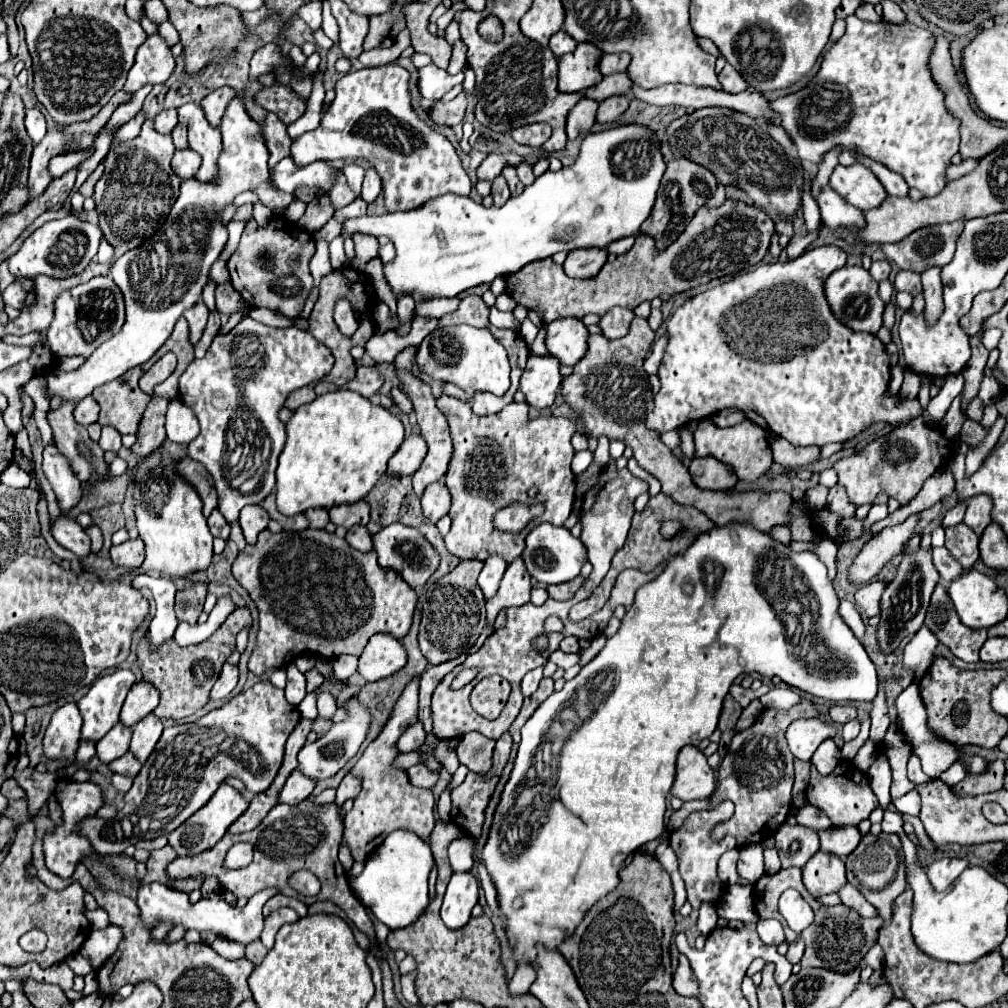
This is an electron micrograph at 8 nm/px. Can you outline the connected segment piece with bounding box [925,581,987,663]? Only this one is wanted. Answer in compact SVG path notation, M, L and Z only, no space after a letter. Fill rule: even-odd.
M939 581L933 591L931 605L929 605L927 617L925 617L925 625L959 659L963 659L967 663L979 661L979 649L987 639L987 629L969 629L959 621L955 607L949 601L947 587L943 581Z

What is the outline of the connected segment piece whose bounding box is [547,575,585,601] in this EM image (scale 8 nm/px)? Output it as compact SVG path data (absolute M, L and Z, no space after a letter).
M575 577L571 583L559 583L559 585L547 585L547 591L549 591L549 597L557 599L557 601L565 601L569 597L575 595L575 591L583 585L583 577Z

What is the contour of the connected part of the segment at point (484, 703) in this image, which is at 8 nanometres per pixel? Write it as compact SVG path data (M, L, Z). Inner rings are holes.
M485 677L471 693L471 705L477 713L489 720L495 720L501 713L511 685L503 677Z

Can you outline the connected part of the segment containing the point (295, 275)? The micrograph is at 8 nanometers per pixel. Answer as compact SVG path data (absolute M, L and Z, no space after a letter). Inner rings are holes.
M273 217L269 227L259 227L253 219L245 225L237 251L227 261L233 287L251 307L267 307L295 319L301 315L313 289L309 261L315 255L313 237L285 217Z

